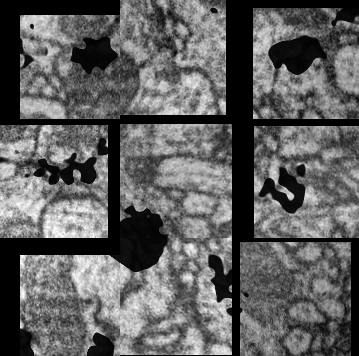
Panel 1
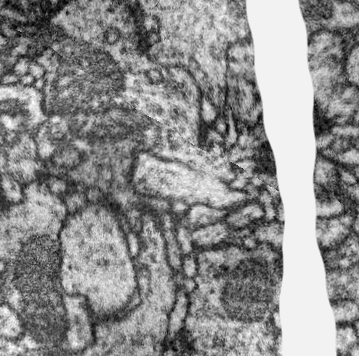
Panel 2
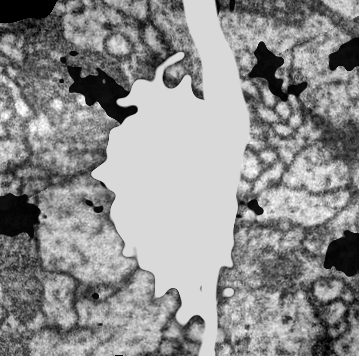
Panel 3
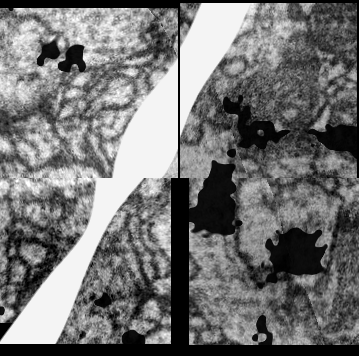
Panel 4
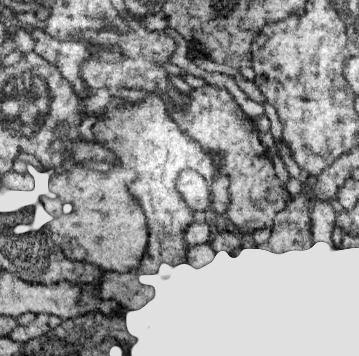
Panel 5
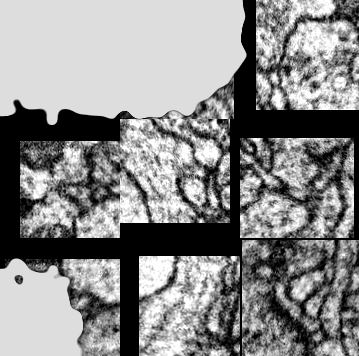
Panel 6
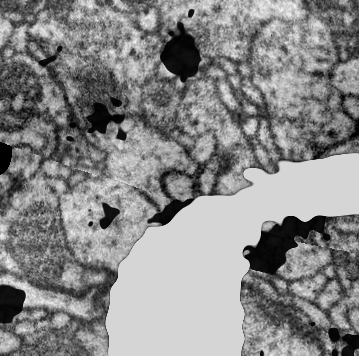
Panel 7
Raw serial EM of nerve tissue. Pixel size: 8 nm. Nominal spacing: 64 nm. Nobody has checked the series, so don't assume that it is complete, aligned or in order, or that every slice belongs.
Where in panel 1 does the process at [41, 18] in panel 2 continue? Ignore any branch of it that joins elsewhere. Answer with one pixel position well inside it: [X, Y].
[75, 23]

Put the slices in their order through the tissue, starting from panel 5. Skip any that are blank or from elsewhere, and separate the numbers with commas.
5, 7, 6, 4, 3, 2, 1

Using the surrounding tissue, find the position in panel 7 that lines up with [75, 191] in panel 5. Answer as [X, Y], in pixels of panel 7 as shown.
[90, 195]

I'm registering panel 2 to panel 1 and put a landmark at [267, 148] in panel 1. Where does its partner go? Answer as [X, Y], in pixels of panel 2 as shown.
[224, 150]

